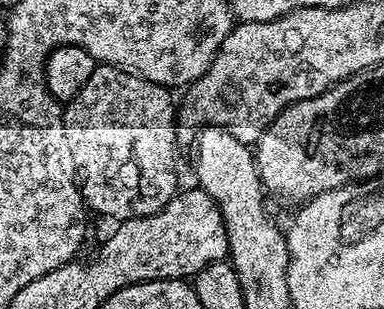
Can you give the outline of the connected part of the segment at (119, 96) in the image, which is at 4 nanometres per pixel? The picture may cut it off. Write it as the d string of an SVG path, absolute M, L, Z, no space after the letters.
M100 64L97 65L94 72L90 72L90 80L86 80L86 84L82 84L80 91L66 103L62 110L62 112L70 112L70 120L74 118L74 122L78 122L78 126L90 124L94 132L100 132L104 136L104 142L108 140L110 144L118 144L118 142L128 144L126 150L134 152L134 148L136 148L136 152L142 152L142 158L150 154L150 146L154 148L154 152L150 154L152 162L142 162L144 166L148 164L146 178L154 180L154 182L146 182L148 188L144 190L144 194L154 200L142 200L140 212L144 212L144 218L163 210L164 205L178 193L175 174L176 154L172 151L172 145L176 142L176 130L178 131L178 110L174 105L174 98L172 102L172 94L173 91L167 86L159 86L150 80L142 80L136 74L128 74L118 66Z

